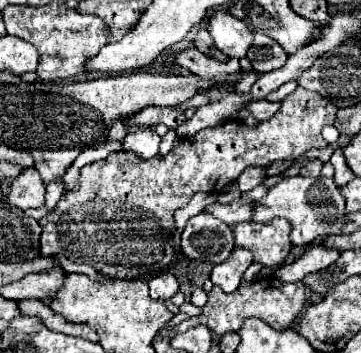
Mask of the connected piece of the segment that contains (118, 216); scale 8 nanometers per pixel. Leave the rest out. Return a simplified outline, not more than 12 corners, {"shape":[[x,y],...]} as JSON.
{"shape":[[304,87],[166,157],[84,165],[40,255],[114,279],[176,259],[176,209],[248,165],[328,143],[336,105]]}

